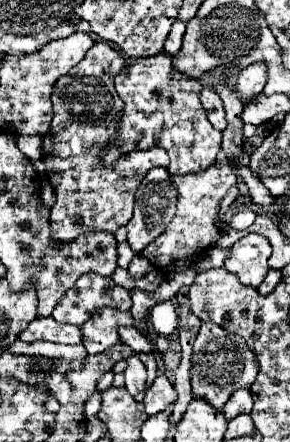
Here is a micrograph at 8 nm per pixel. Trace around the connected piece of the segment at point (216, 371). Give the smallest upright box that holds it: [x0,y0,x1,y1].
[190,322,258,410]

